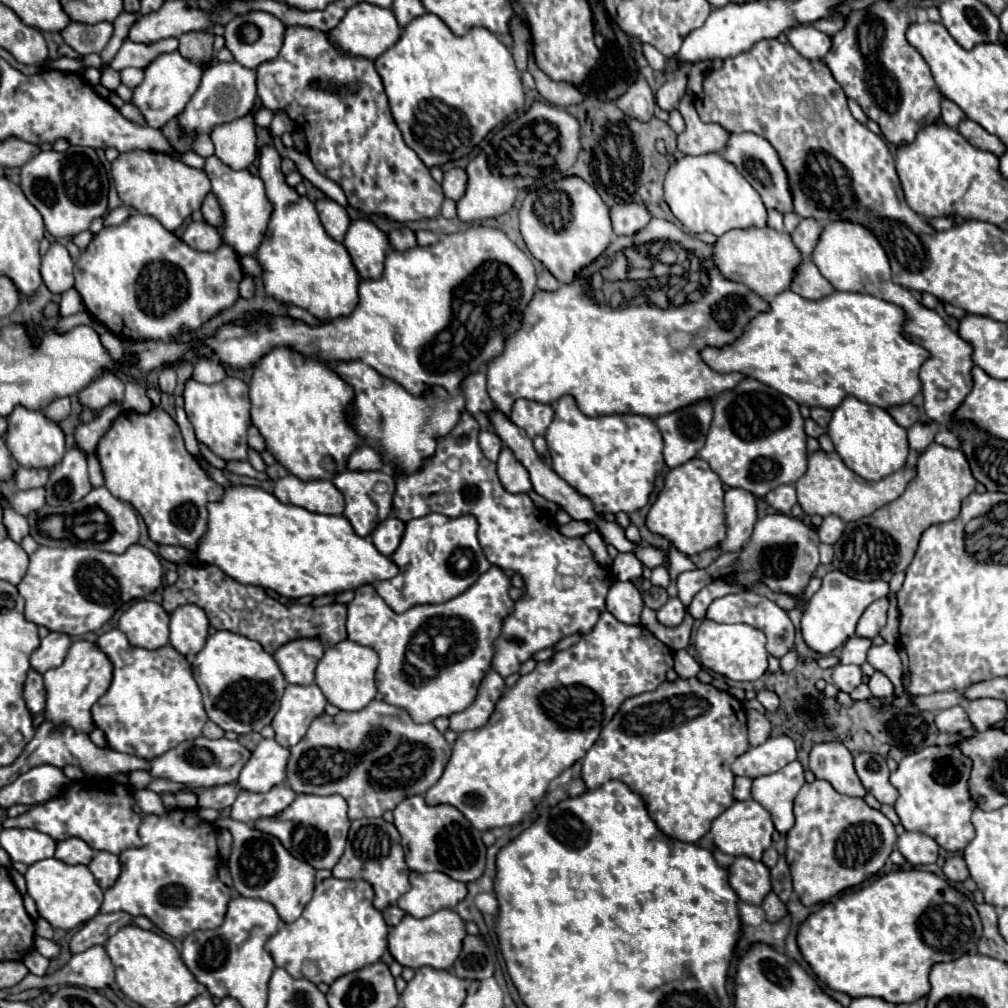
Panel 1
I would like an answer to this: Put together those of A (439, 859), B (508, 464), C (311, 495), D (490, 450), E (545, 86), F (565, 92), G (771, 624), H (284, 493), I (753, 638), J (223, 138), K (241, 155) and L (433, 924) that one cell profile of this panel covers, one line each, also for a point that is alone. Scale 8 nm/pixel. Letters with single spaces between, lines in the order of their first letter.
A
B
C H
D
E F
G
I
J K
L

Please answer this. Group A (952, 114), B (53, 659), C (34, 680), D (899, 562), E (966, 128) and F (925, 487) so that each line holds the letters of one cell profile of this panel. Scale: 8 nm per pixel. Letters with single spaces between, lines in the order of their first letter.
A
B
C
D F
E

